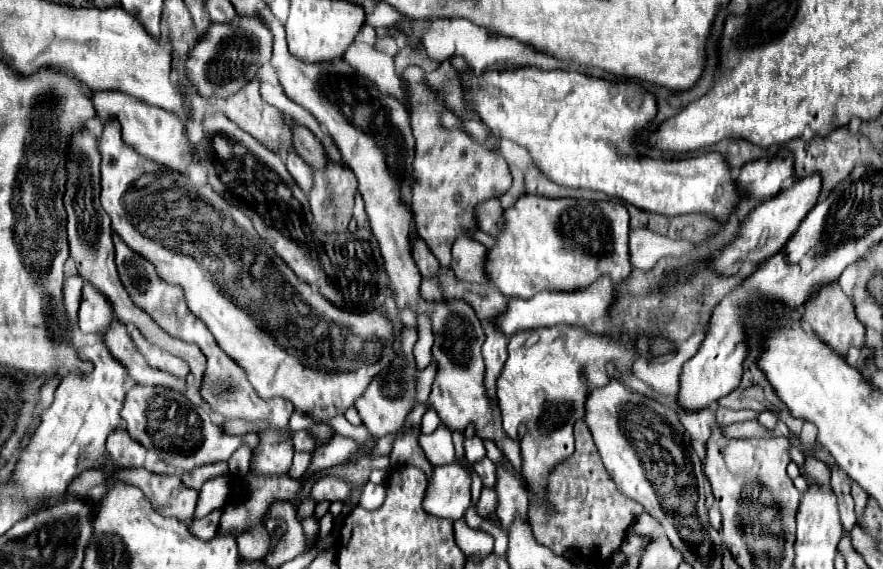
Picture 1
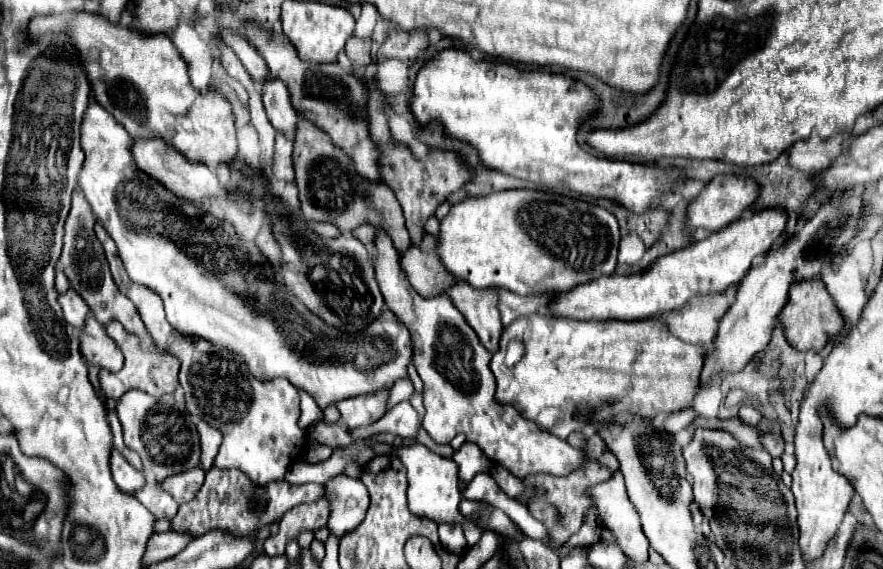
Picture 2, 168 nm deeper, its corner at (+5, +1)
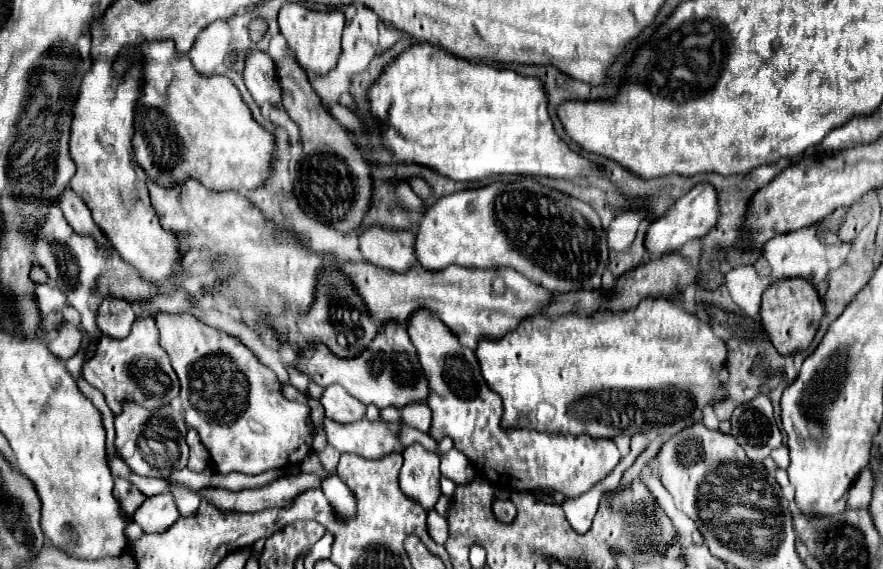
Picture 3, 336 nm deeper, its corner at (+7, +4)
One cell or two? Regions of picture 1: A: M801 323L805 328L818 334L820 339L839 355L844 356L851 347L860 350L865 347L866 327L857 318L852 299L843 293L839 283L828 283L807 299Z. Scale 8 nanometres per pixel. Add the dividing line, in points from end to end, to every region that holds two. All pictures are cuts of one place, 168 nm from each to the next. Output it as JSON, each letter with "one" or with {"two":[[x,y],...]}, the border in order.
{"A":"one"}

